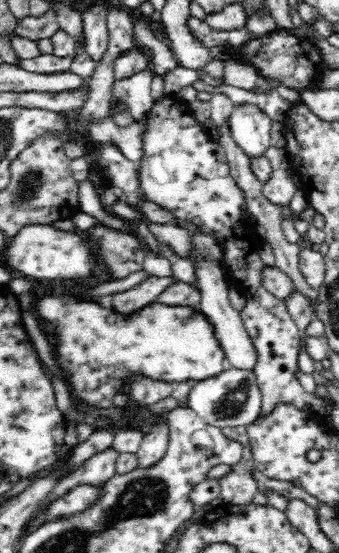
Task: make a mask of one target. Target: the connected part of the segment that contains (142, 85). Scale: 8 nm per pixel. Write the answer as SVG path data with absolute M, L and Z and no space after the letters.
M147 68L141 73L114 82L113 101L122 100L135 121L143 121L155 102L151 97L153 77L150 68Z

